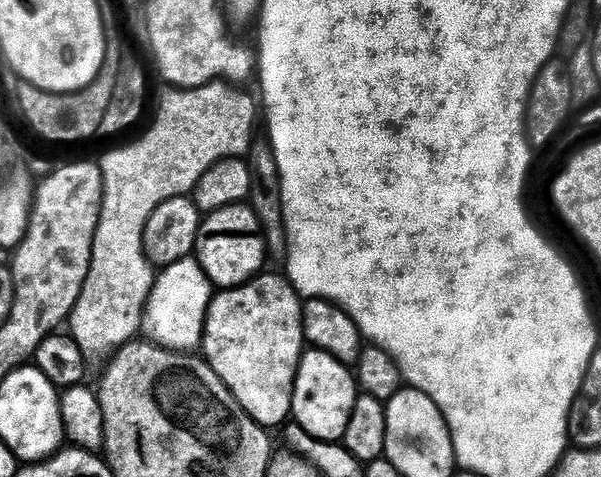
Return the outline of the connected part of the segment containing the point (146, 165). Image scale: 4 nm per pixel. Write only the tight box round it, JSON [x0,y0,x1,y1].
[70,79,258,362]

